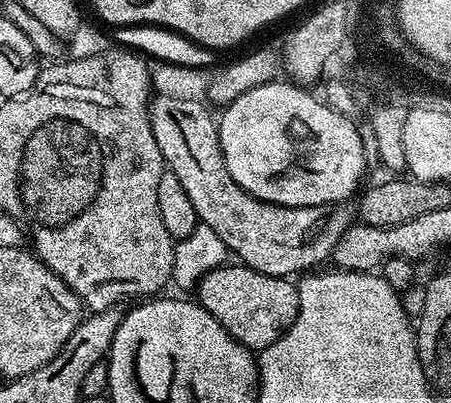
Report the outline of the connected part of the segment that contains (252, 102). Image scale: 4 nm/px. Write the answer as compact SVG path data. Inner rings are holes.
M276 80L261 84L257 88L249 88L241 96L237 96L237 100L233 100L225 107L222 113L220 113L223 115L218 115L219 143L221 144L221 152L225 156L225 168L229 168L229 176L232 180L246 194L250 194L252 198L257 199L259 202L268 202L274 206L329 206L346 203L348 201L346 198L358 188L359 181L363 178L363 169L367 166L369 154L363 148L364 135L362 133L359 134L358 128L343 115L346 113L342 109L330 106L323 100L318 102L313 95L306 94L303 91L306 89L300 88L290 81L287 82Z

